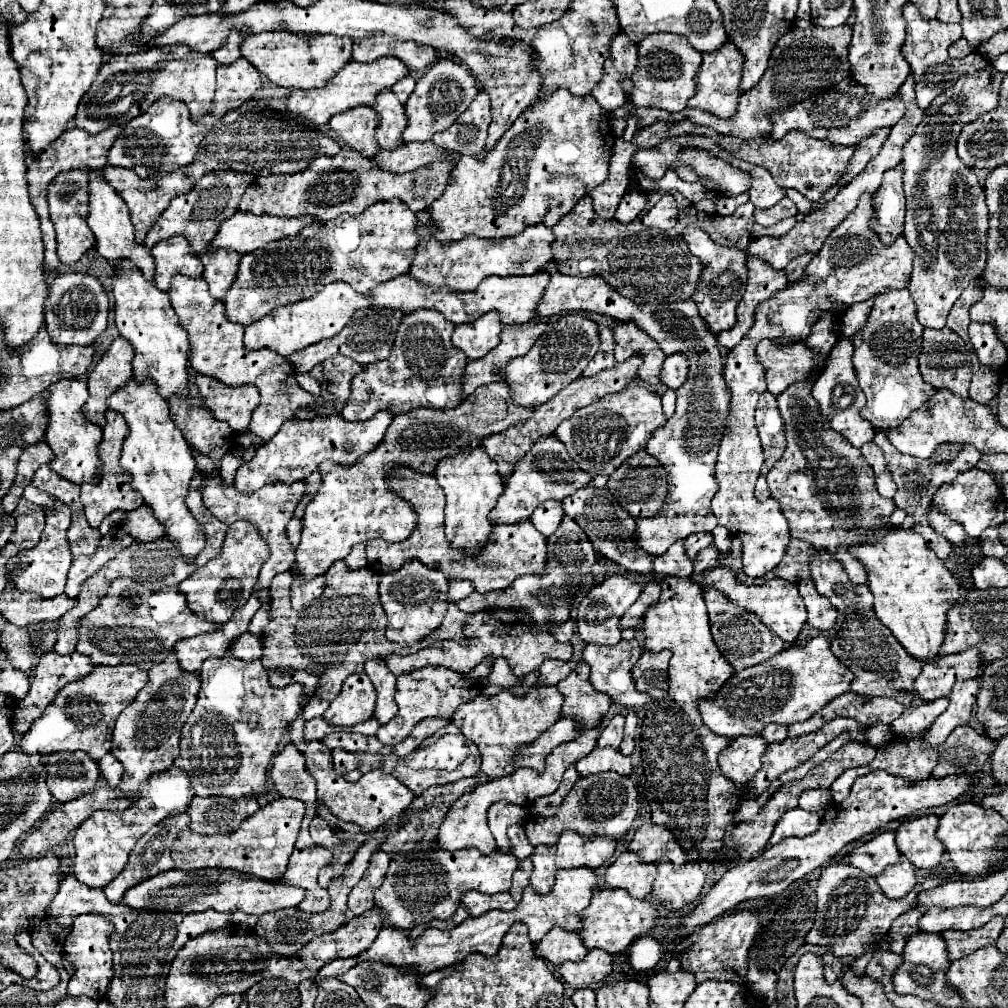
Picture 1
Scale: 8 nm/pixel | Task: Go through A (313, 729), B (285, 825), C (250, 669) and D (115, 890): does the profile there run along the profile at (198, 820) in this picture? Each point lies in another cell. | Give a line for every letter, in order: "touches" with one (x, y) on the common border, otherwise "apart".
A: apart
B: touches (223, 833)
C: touches (225, 796)
D: touches (190, 818)

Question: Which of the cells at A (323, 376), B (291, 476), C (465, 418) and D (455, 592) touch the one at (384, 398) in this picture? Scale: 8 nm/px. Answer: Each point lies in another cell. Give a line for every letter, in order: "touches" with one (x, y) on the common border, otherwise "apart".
A: touches (351, 383)
B: touches (368, 418)
C: touches (431, 407)
D: apart

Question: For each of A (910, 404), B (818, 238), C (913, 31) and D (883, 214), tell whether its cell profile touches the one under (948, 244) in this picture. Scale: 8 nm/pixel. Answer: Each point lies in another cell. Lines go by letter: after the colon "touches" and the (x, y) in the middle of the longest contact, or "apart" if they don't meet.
A: touches (915, 307)
B: touches (909, 137)
C: touches (956, 81)
D: touches (904, 197)

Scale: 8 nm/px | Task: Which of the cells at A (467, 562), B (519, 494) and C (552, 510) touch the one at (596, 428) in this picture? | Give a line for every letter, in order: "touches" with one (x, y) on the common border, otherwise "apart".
A: apart
B: touches (571, 457)
C: apart

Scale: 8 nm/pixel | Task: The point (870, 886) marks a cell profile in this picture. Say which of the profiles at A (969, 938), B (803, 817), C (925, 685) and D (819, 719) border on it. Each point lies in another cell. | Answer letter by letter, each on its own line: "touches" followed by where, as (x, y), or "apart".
A: apart
B: apart
C: apart
D: apart

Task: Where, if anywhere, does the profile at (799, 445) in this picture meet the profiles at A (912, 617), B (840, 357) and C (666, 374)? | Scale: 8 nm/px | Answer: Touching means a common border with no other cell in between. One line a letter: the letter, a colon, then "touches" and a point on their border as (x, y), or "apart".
A: touches (883, 520)
B: touches (828, 421)
C: apart

